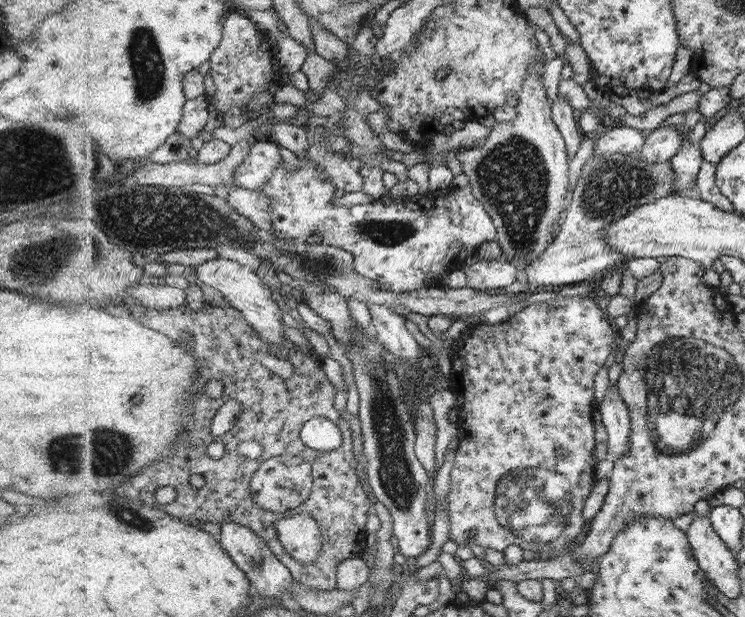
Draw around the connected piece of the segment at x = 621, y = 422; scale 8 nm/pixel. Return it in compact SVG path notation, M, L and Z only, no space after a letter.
M616 384L609 387L604 401L599 407L599 412L608 433L607 455L613 460L618 459L629 452L631 428L629 410L624 401L621 400Z

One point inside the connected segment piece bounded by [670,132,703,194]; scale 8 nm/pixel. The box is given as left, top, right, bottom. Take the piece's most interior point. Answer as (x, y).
(686, 163)

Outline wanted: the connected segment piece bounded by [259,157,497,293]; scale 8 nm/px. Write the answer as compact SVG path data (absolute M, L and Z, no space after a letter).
M311 157L300 159L297 169L288 171L281 164L273 178L259 192L275 198L274 230L284 232L293 240L308 240L320 236L324 243L337 247L353 256L356 273L377 281L394 293L420 291L439 285L440 275L462 268L465 261L478 251L484 242L495 241L497 227L486 206L473 194L470 184L464 188L427 191L410 197L392 199L388 194L368 204L350 207L332 205L335 185L329 174Z

